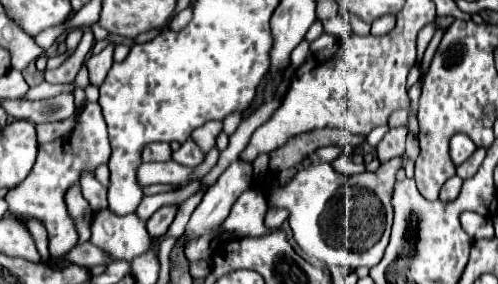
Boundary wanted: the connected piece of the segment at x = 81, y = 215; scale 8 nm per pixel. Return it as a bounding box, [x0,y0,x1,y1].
[66,187,90,243]

